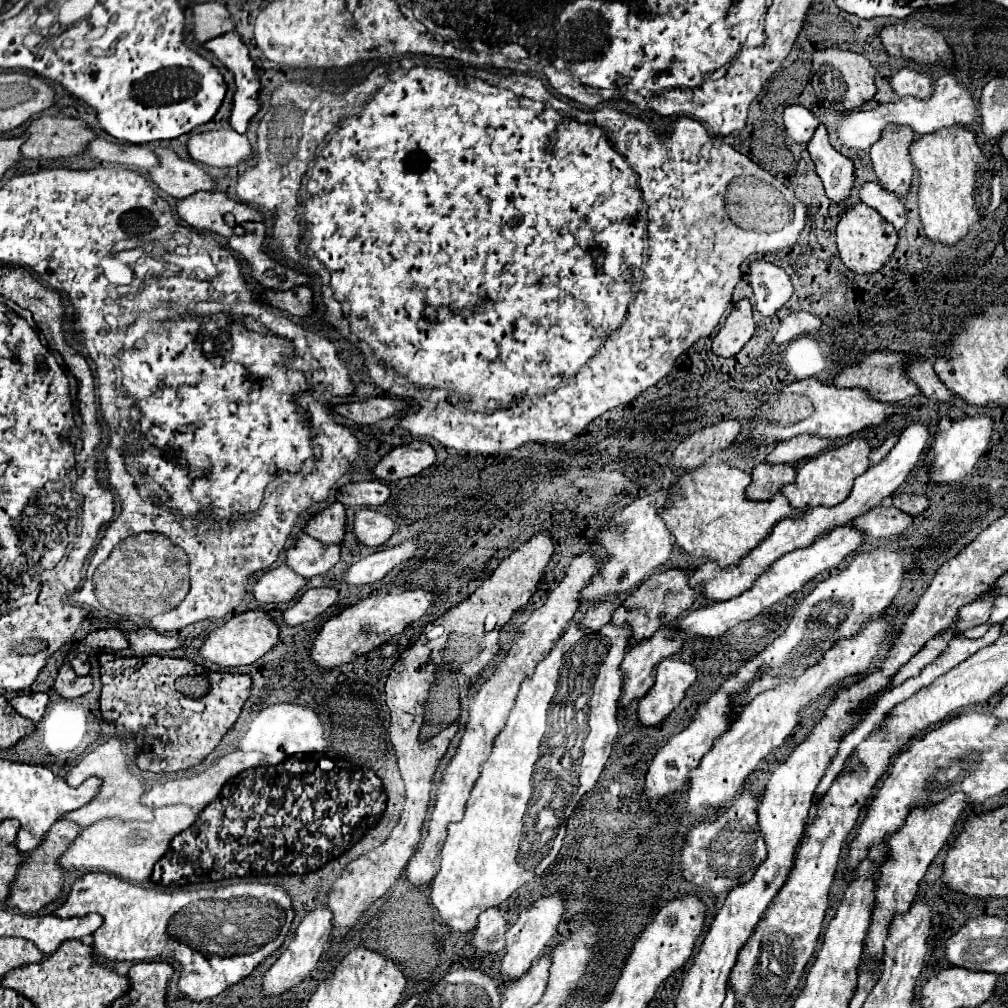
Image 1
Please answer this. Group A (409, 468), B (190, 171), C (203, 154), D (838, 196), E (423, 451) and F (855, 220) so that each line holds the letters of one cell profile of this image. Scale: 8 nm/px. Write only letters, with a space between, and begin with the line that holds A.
A E
B
C
D
F

